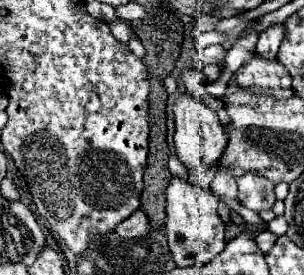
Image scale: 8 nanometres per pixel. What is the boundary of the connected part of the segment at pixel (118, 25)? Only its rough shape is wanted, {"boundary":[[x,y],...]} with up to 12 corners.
{"boundary":[[122,20],[109,24],[115,38],[127,45],[131,30]]}

